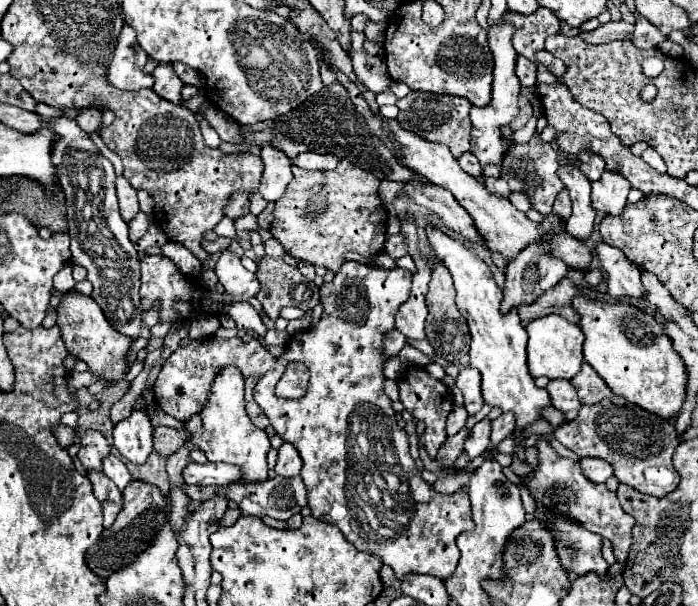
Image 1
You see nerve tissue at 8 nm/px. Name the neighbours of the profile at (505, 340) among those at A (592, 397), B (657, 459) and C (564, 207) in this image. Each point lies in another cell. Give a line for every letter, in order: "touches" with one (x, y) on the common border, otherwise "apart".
A: apart
B: touches (524, 441)
C: apart

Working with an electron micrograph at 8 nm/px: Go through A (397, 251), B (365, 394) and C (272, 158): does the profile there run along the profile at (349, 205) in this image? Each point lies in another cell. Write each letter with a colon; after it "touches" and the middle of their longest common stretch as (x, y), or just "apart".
A: touches (384, 243)
B: touches (341, 267)
C: touches (287, 183)

